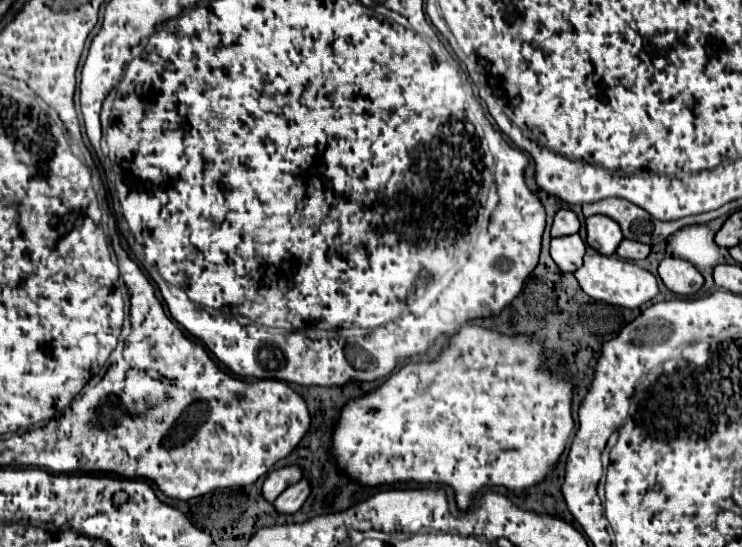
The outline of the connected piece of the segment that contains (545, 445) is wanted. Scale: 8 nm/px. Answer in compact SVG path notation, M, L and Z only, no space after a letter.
M464 326L438 360L410 362L378 390L348 402L332 436L332 456L340 462L340 470L368 486L402 480L450 484L462 510L470 506L472 494L484 486L506 486L524 494L550 474L574 430L570 408L574 382L558 380L546 368L540 368L542 352L534 338L512 338L482 326Z

